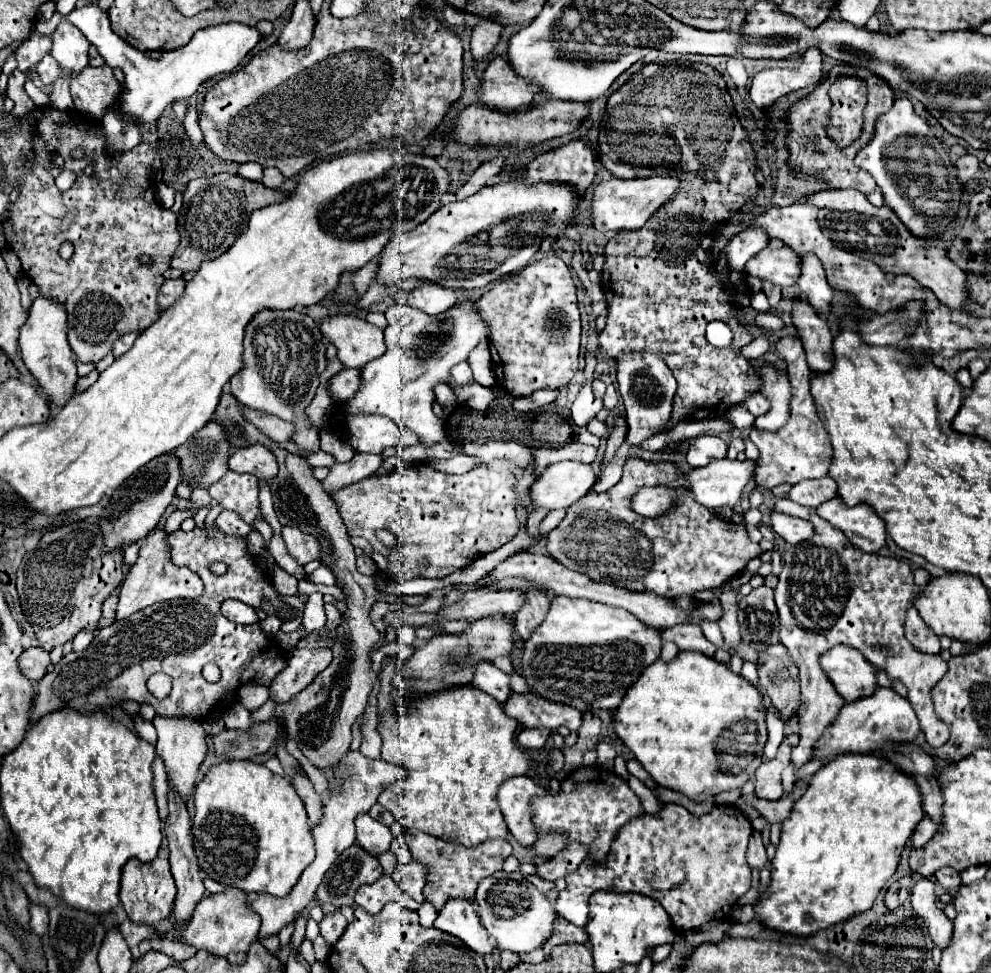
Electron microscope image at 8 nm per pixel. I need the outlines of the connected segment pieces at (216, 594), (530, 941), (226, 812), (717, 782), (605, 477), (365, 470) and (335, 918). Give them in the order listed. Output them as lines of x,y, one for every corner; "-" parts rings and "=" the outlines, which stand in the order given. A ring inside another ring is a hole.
207,526
193,528
191,532
177,530
169,534
171,560
177,566
187,566
203,580
203,594
195,600
169,600
151,604
145,612
135,612
123,620
101,628
85,652
71,652
57,666
51,666
37,684
37,696
31,708
31,720
55,712
59,708
75,708
81,712
95,712
99,708
109,708
121,702
127,690
127,700
145,702
155,708
161,716
189,716
193,720
205,720
211,712
218,709
225,712
229,708
227,694
237,692
247,682
257,682
269,686
273,678
287,666
287,654
267,648
267,634
261,630
259,622
241,626
227,620
221,614
221,604
227,598
235,598
255,608
259,620
267,614
261,608
263,598
275,598
273,580
261,570
259,558
247,552
245,538
227,536
215,528
213,536
207,536
-
255,558
255,560
253,560
-
211,562
225,562
227,572
223,576
213,576
209,572
-
213,622
213,632
211,632
-
143,662
143,664
141,664
-
207,662
215,662
221,668
221,680
215,684
205,682
201,668
-
163,672
171,676
171,694
163,700
155,700
145,682
151,674
=
519,870
509,874
497,872
481,880
475,902
481,910
481,924
503,950
531,952
541,948
553,934
553,922
557,918
553,904
545,898
545,894
541,894
533,884
529,884
527,876
=
227,760
213,766
203,776
203,780
195,786
195,816
191,830
199,868
215,882
239,888
247,894
289,894
293,884
297,884
301,872
313,862
315,856
307,812
291,782
283,776
275,776
273,772
269,772
269,768
255,762
=
681,650
671,662
655,660
649,664
615,708
613,722
617,738
635,754
637,762
651,774
651,778
659,786
677,790
693,802
703,802
723,790
741,788
761,764
763,746
767,742
765,712
759,690
743,676
733,674
727,666
697,650
-
717,744
729,744
729,754
719,756
=
619,354
615,356
615,362
617,362
617,384
619,384
617,390
623,396
629,432
615,457
606,464
604,472
602,471
601,477
593,486
592,489
598,493
607,491
621,479
629,448
657,434
669,422
671,404
673,404
673,396
677,390
677,380
673,372
655,354
=
355,454
345,464
333,464
329,468
327,478
323,480
323,490
327,494
349,486
353,482
359,482
367,476
371,476
379,468
379,456
377,454
=
333,912
333,914
327,914
323,918
319,928
321,928
321,936
327,940
327,944
333,946
341,938
341,934
345,932
347,920
341,916
341,912

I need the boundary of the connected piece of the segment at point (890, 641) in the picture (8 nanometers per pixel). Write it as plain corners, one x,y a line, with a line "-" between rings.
779,498
775,510
803,518
811,522
815,530
813,538
797,546
785,546
783,572
779,574
779,584
775,588
781,644
797,662
801,676
801,708
797,714
801,740
793,748
791,758
795,770
811,760
813,744
825,732
825,728
829,728
845,704
819,664
819,656
837,644
847,644
861,650
877,670
887,672
889,680
903,682
909,690
907,700
917,714
927,744
933,748
943,746
949,740
949,728
941,724
939,716
935,714
931,688
947,672
947,662
941,656
917,652
903,634
905,614
915,596
911,568
895,558
857,552
857,548
845,540
845,534
837,532
829,522
821,520
813,508
795,504
789,498

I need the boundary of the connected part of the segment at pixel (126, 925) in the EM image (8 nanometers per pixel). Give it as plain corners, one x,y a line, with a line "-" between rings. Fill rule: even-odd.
125,920
125,922
117,924
117,928
119,928
121,936
125,938
125,942
127,942
131,948
135,948
135,946
137,946
141,940
145,940
145,938
157,938
157,934
153,932
153,928
149,928
149,926
145,926
145,924
135,924
135,922
131,922
131,920

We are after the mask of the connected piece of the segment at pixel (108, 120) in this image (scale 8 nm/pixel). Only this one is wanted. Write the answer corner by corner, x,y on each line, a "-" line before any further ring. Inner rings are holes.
85,6
81,10
73,10
67,16
89,40
91,46
97,48
101,58
107,66
115,68
119,66
125,72
125,92
119,98
119,106
113,112
107,112
107,116
101,120
101,126
105,130
107,148
113,150
129,150
141,142
141,134
149,132
151,126
157,124
159,116
167,106
171,106
177,100
185,100
197,92
197,88
217,76
217,74
229,74
233,72
239,62
259,44
261,34
255,26
247,26
241,22
229,22
229,24
217,24
203,28
201,32
195,32
187,46
163,52
161,60
149,60
143,52
137,52
137,48
129,46
125,40
121,40
109,24
107,14
99,6
-
123,118
137,118
143,124
129,122

